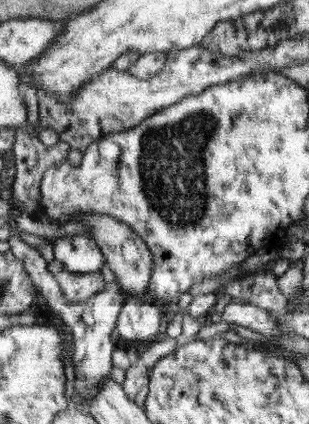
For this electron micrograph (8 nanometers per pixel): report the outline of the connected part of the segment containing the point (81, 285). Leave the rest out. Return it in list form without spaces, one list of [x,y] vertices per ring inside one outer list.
[[[56,259],[48,263],[48,268],[55,275],[56,282],[61,287],[67,301],[73,304],[84,302],[106,288],[101,272],[73,273]]]

